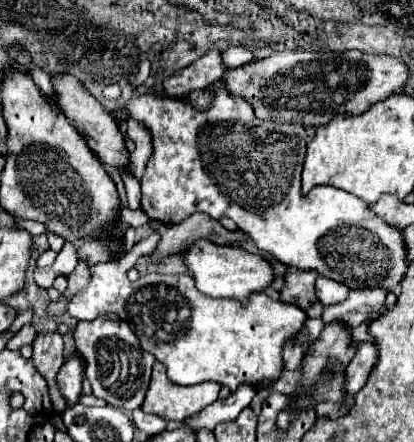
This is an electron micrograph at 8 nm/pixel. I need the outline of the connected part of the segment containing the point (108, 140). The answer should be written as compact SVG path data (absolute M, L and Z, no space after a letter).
M61 76L53 80L53 88L57 92L57 104L59 108L65 112L65 116L69 118L69 122L77 128L77 132L85 138L87 146L93 150L93 154L103 162L109 164L113 168L121 168L125 166L131 172L131 160L129 160L129 152L125 150L125 136L119 132L117 122L111 118L109 112L105 112L105 108L93 98L89 96L89 92L81 86L81 82L77 82L77 78L71 76Z

